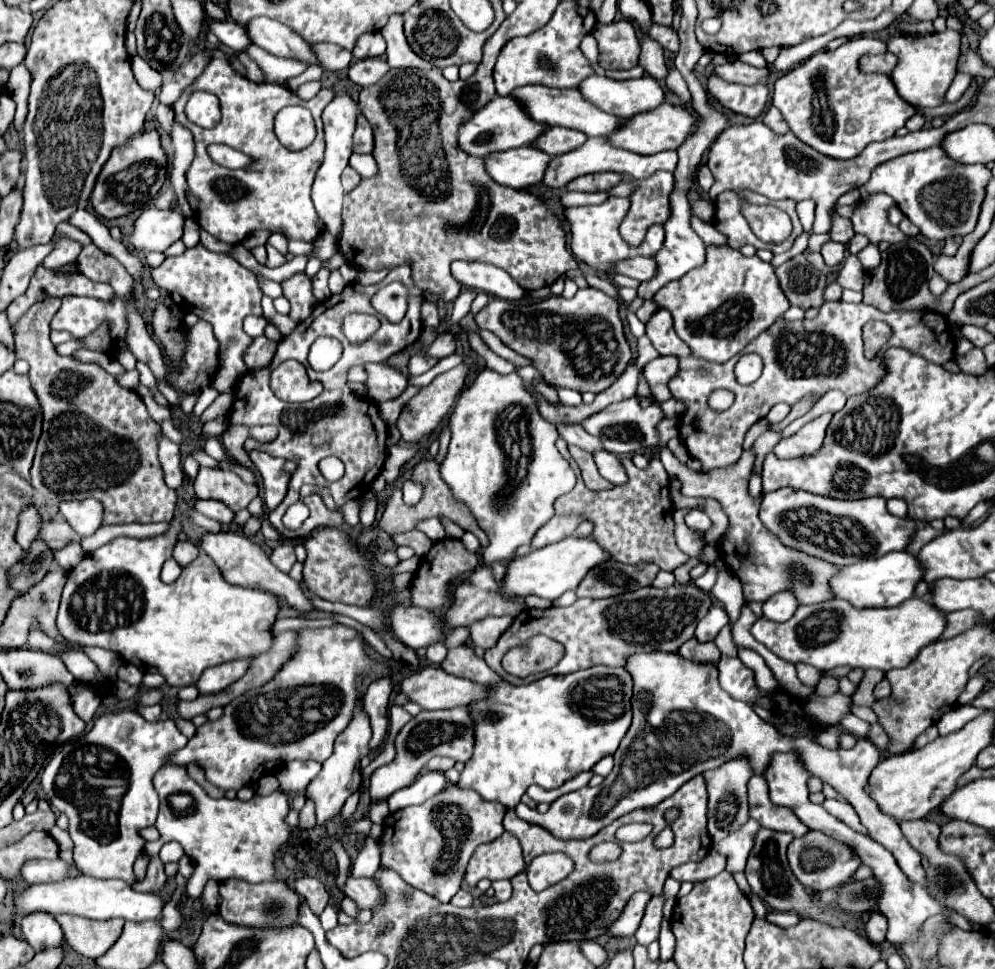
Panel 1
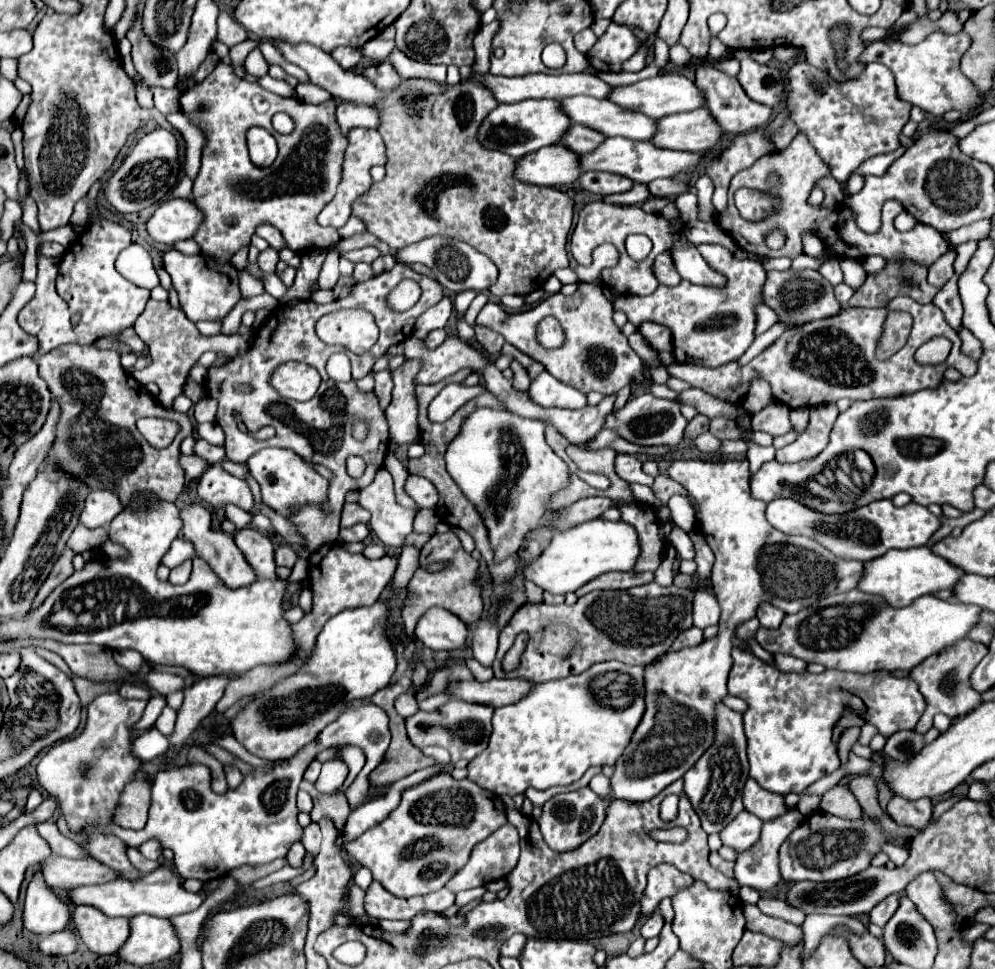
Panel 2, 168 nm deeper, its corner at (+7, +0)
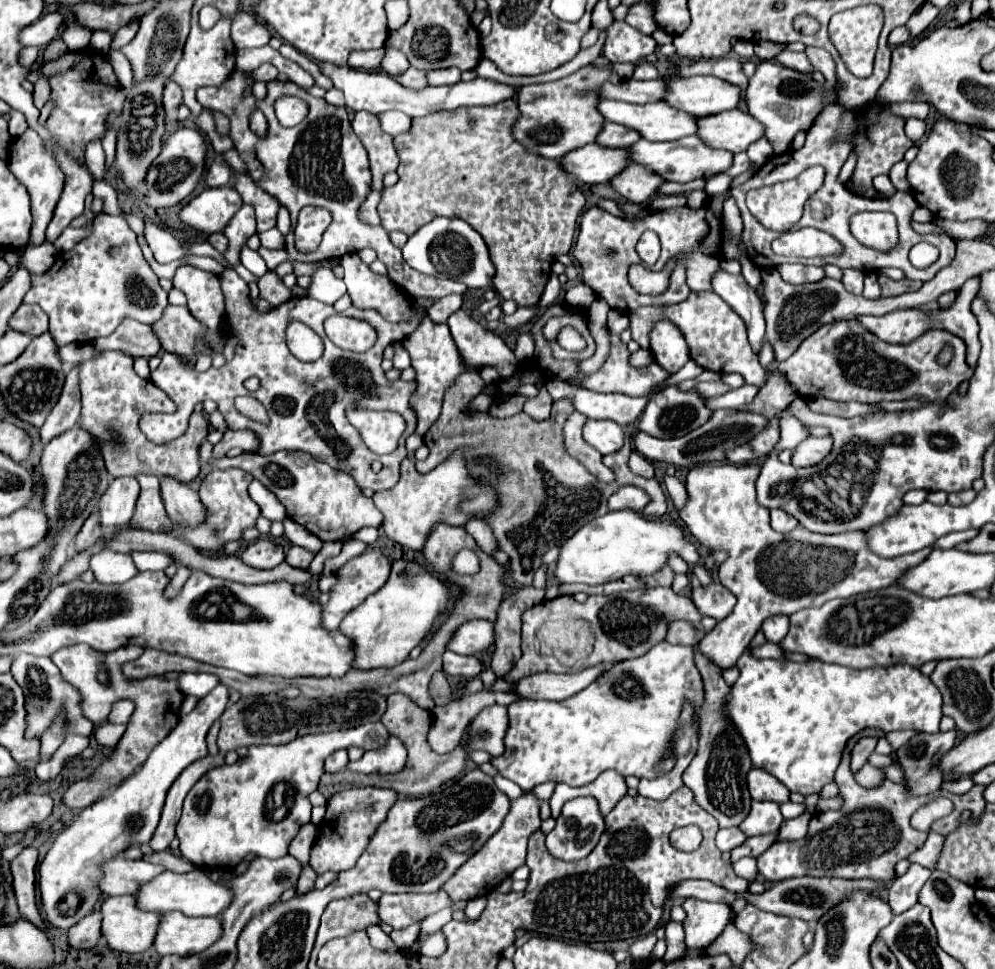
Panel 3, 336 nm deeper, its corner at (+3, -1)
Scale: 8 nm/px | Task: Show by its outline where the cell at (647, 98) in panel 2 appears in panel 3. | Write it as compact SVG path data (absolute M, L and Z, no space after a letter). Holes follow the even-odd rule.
M713 75L665 81L669 85L665 101L669 105L679 105L679 109L687 109L687 113L695 113L697 117L737 109L743 101L741 89L737 85L731 85Z

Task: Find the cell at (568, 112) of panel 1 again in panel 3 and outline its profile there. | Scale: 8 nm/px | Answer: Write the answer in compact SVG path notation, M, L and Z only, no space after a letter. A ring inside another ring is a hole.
M605 99L605 101L599 103L599 111L603 113L603 117L607 121L629 125L631 129L639 131L641 137L645 137L649 141L677 141L677 139L683 139L687 135L695 135L697 133L697 117L687 113L687 111L675 109L669 103L665 103L665 101L647 103L647 105L635 105L635 103Z

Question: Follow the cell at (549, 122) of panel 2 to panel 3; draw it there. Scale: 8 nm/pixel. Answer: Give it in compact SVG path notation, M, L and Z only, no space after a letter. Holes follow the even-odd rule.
M587 65L565 79L521 87L521 91L517 93L521 119L515 123L515 137L519 139L519 143L527 145L527 149L531 149L533 153L557 161L579 147L595 143L597 135L605 125L605 119L597 111L597 105L601 101L599 89L607 81L621 83L621 77L615 75L615 71Z

